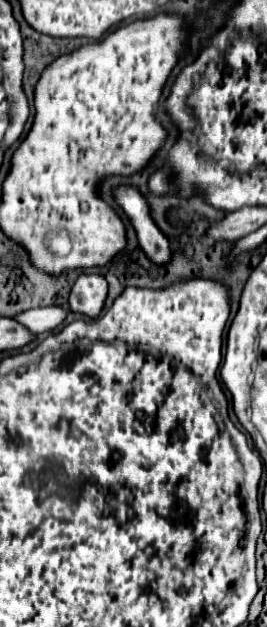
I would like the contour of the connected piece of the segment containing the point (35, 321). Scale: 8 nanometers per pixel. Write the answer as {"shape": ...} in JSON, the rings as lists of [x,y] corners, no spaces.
{"shape":[[[49,306],[24,311],[16,317],[16,321],[26,325],[34,333],[46,333],[46,331],[54,331],[66,317],[68,317],[68,309]]]}

